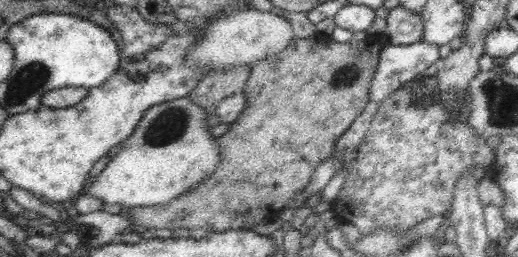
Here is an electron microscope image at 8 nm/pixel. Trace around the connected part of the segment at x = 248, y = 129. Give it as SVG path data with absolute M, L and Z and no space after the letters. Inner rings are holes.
M317 32L304 39L294 37L280 54L264 62L256 62L239 91L244 93L244 110L234 122L228 123L227 132L214 138L221 152L214 172L167 204L125 208L118 215L130 221L130 230L138 227L144 230L167 228L175 231L178 228L189 230L200 227L220 232L230 228L252 229L261 222L283 217L288 204L306 192L305 188L318 164L332 154L336 138L348 130L354 118L364 110L368 102L368 86L376 73L379 55L383 50L380 45L382 38L381 34L368 32L345 43L338 43L331 36ZM234 172L244 176L236 180Z

